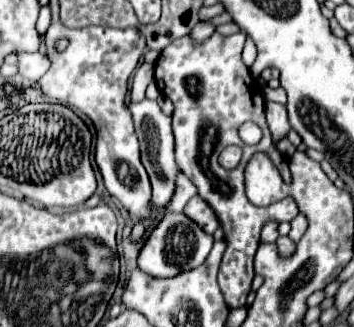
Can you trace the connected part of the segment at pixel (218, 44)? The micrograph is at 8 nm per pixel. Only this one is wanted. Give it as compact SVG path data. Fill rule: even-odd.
M219 33L211 35L207 41L203 43L195 43L189 35L173 41L169 47L165 47L161 51L161 57L159 61L155 63L155 81L157 81L157 87L161 89L163 95L167 95L173 105L175 105L175 111L173 111L173 133L175 133L175 159L177 159L177 165L179 169L197 185L199 189L199 195L215 209L217 217L219 217L219 223L225 231L225 239L227 239L227 249L225 249L225 255L221 259L221 267L219 267L219 289L225 297L225 303L229 309L237 309L237 307L243 307L245 301L247 301L247 295L251 291L251 281L255 277L255 271L253 271L253 257L255 257L255 251L259 247L259 231L263 227L263 223L267 219L275 219L275 221L291 221L299 211L297 211L297 203L293 199L281 199L279 203L271 203L267 207L257 207L253 203L249 203L247 195L245 195L245 165L249 163L249 159L255 155L255 153L277 153L277 169L283 177L285 183L291 183L291 173L289 173L289 167L285 161L285 157L277 151L277 147L271 143L271 133L269 133L269 127L267 127L265 116L265 99L263 94L255 88L255 79L251 77L249 73L249 67L241 61L241 51L243 51L243 43L245 43L245 35L243 33L237 33L237 35L229 35L229 37L223 37ZM245 121L253 121L257 123L261 129L263 129L263 139L257 143L257 145L245 145L241 139L239 139L239 133L237 129L245 123ZM227 145L239 145L243 147L243 159L239 163L237 169L233 171L227 171L219 165L217 157L219 153L227 147Z

